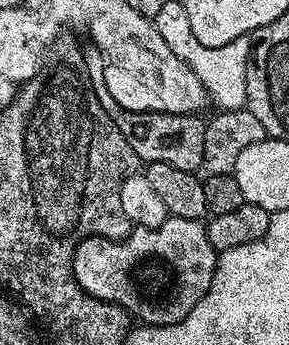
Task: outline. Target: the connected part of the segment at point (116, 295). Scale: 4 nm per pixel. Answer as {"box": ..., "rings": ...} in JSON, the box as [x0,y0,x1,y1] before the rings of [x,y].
{"box":[72,216,219,326],"rings":[[[167,216],[156,228],[139,226],[125,238],[84,238],[74,249],[72,268],[85,294],[116,304],[142,326],[171,326],[210,290],[218,270],[219,251],[212,248],[199,220]]]}

